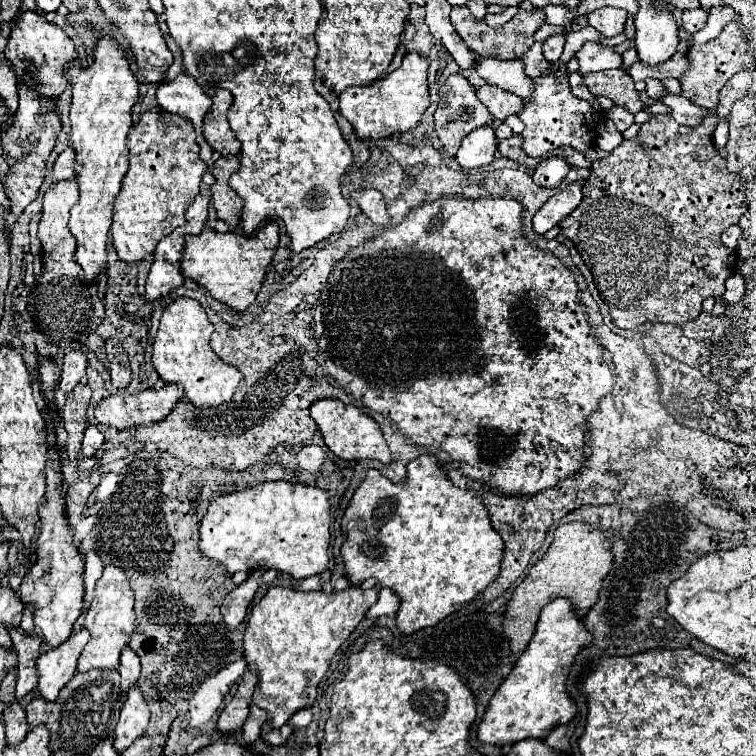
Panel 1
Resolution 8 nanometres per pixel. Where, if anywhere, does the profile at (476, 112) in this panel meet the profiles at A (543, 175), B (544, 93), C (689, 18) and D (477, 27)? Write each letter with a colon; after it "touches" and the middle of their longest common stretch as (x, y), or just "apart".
A: apart
B: apart
C: apart
D: apart

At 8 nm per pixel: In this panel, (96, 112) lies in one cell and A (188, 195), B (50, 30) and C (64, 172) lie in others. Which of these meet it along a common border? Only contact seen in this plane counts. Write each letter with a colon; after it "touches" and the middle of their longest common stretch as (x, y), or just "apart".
A: touches (123, 176)
B: touches (68, 73)
C: touches (75, 161)

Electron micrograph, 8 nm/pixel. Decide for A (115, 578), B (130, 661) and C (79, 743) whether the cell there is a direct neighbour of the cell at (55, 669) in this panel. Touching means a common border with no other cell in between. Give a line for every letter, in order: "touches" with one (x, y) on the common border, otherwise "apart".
A: touches (83, 646)
B: apart
C: touches (59, 691)

